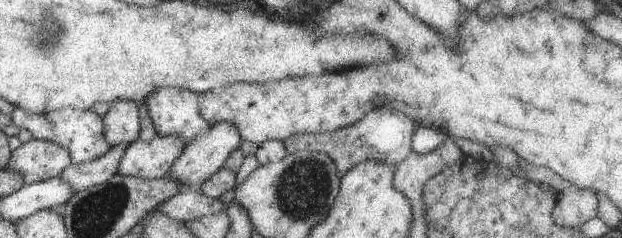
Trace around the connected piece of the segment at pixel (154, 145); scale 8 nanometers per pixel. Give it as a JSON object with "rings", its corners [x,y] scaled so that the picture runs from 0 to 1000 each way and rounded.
{"rings":[[[252,563],[243,592],[222,584],[204,609],[190,727],[230,752],[257,748],[272,723],[297,605],[289,567]]]}

